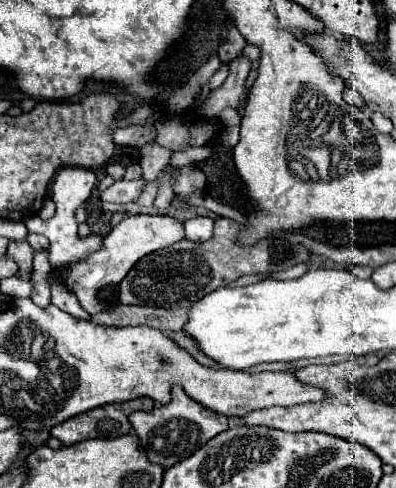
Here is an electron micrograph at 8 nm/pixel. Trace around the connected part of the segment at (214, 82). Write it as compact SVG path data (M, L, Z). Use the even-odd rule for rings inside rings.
M223 61L223 65L219 67L219 71L209 79L211 91L217 89L217 87L221 87L221 83L227 79L227 73L229 73L229 61Z

